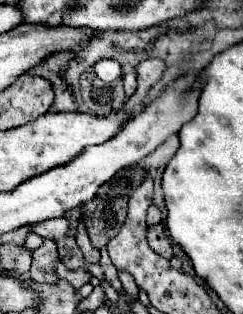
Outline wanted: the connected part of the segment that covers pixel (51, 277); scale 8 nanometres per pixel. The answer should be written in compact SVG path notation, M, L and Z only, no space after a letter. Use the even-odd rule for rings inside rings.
M45 240L37 250L33 250L33 262L29 276L37 282L57 282L53 262L57 260L57 246L53 240Z

